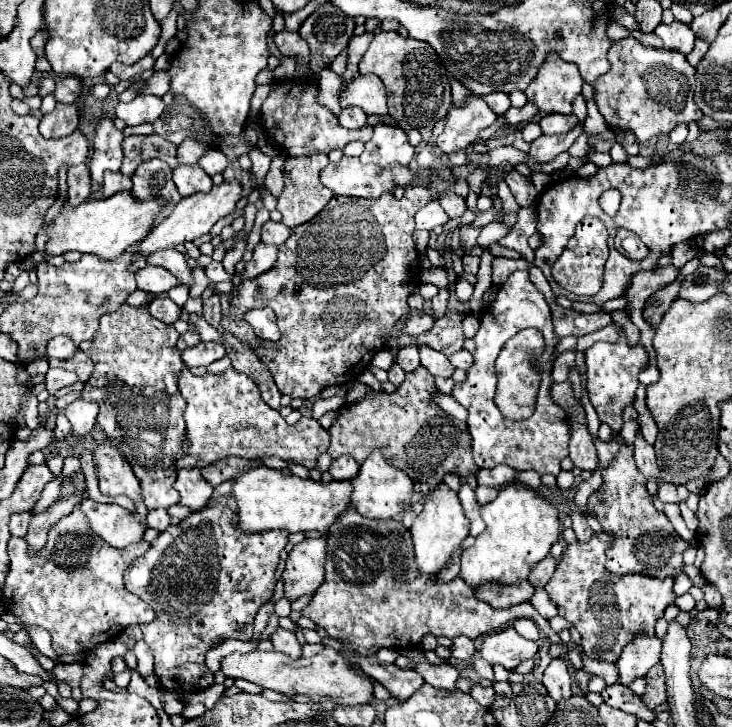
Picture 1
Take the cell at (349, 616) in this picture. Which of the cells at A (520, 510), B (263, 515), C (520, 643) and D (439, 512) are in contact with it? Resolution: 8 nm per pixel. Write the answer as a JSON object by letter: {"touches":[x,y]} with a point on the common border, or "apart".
{"A":{"touches":[465,582]},"B":{"touches":[336,519]},"C":{"touches":[498,629]},"D":{"touches":[415,558]}}

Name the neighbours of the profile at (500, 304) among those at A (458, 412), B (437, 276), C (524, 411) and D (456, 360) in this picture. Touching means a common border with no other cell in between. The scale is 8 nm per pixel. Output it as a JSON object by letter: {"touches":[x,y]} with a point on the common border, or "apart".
{"A":{"touches":[461,405]},"B":"apart","C":{"touches":[536,365]},"D":{"touches":[472,363]}}

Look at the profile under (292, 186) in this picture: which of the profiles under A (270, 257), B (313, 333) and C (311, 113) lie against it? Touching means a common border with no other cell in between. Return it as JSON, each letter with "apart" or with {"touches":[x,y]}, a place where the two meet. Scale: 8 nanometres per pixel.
{"A":"apart","B":{"touches":[315,214]},"C":{"touches":[308,154]}}

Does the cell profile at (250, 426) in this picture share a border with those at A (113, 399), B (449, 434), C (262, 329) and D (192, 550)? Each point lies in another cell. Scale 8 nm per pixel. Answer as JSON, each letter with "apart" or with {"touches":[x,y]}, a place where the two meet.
{"A":{"touches":[184,409]},"B":{"touches":[329,440]},"C":"apart","D":{"touches":[204,505]}}

